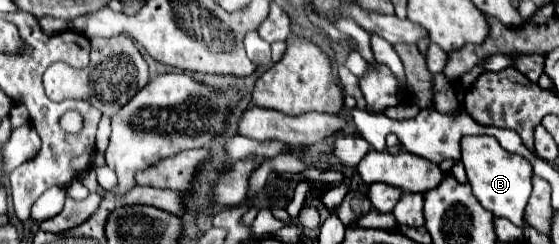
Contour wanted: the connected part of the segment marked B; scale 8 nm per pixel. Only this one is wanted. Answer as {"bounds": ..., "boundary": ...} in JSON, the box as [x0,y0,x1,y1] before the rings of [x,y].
{"bounds":[461,135,531,227],"boundary":[[[475,135],[461,139],[461,161],[467,171],[473,195],[489,209],[495,217],[505,217],[517,227],[523,227],[523,211],[531,195],[531,165],[521,155],[507,153],[499,141],[491,135]]]}

